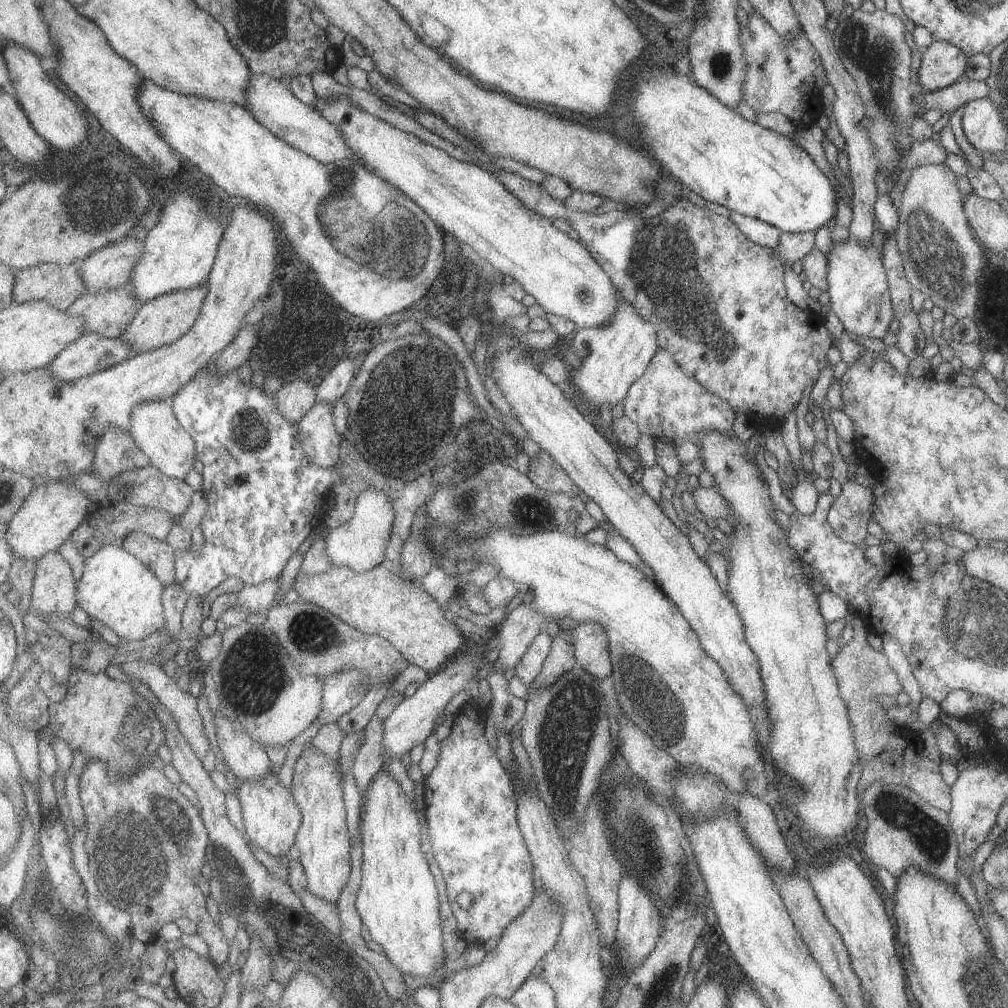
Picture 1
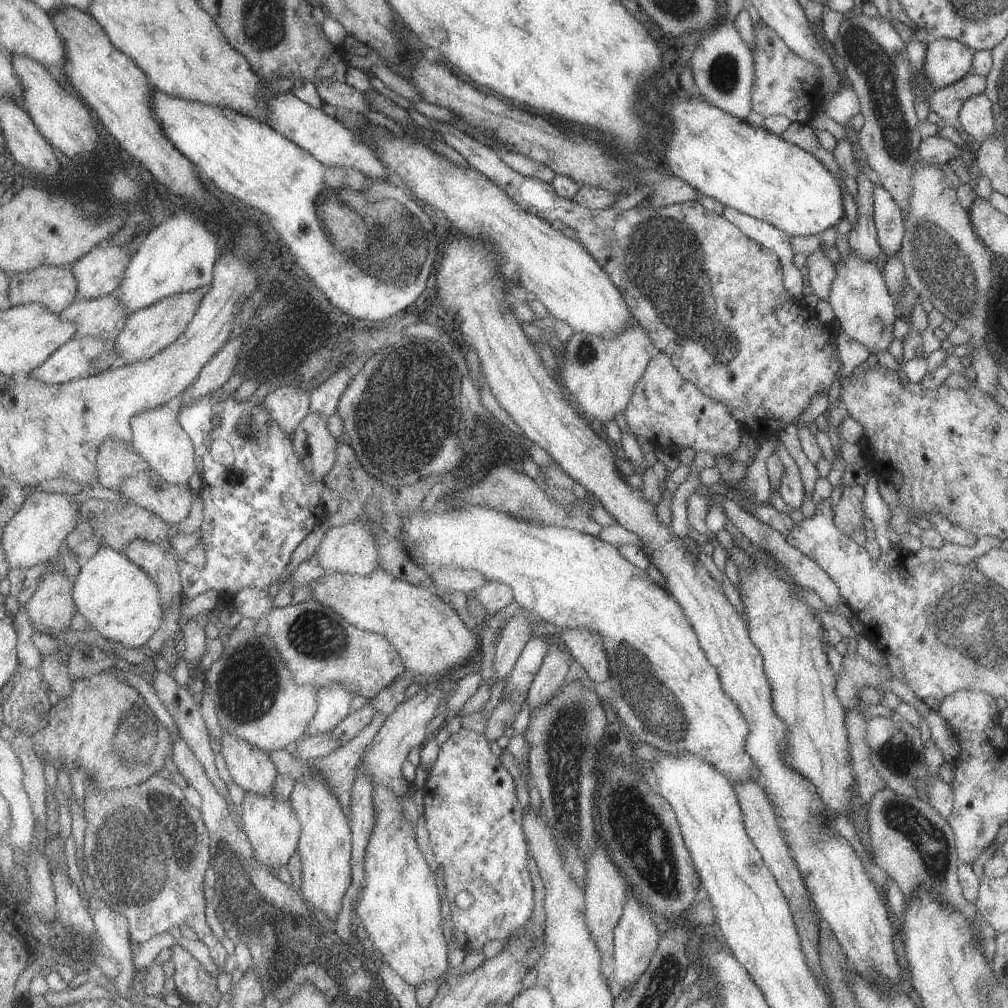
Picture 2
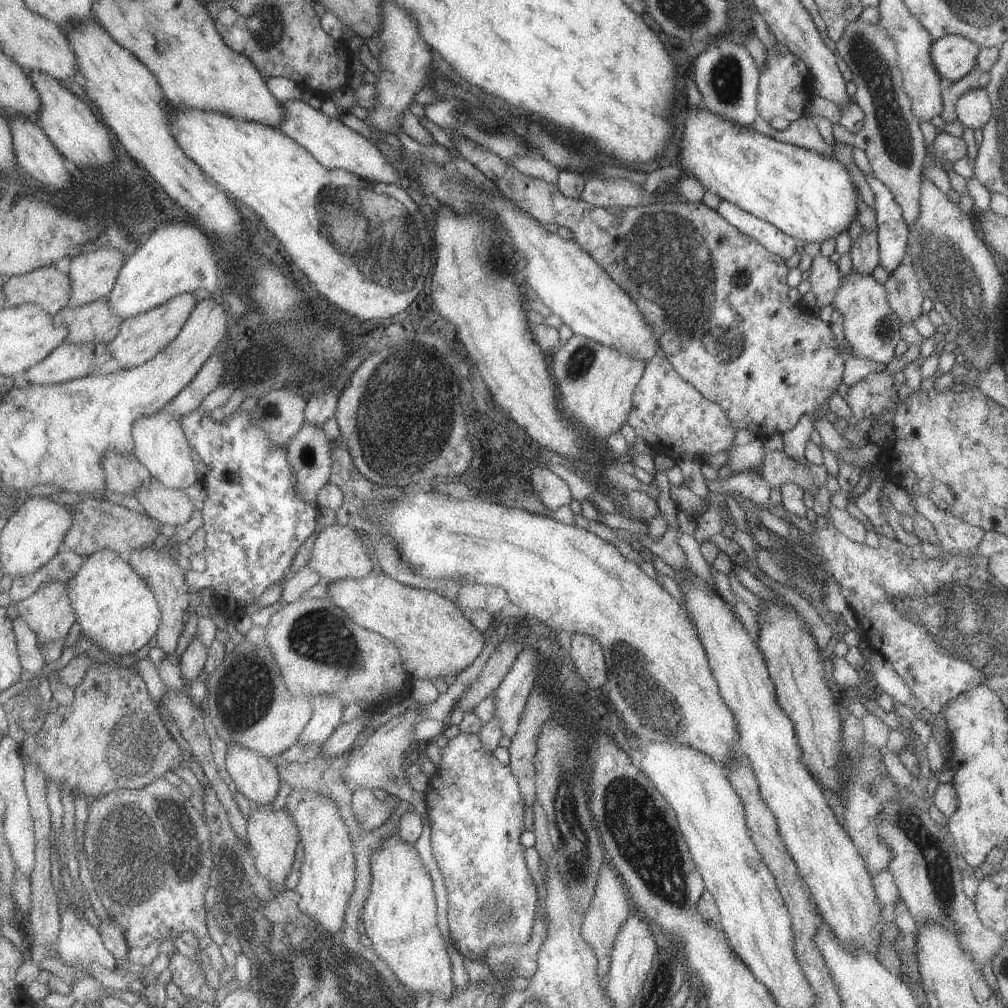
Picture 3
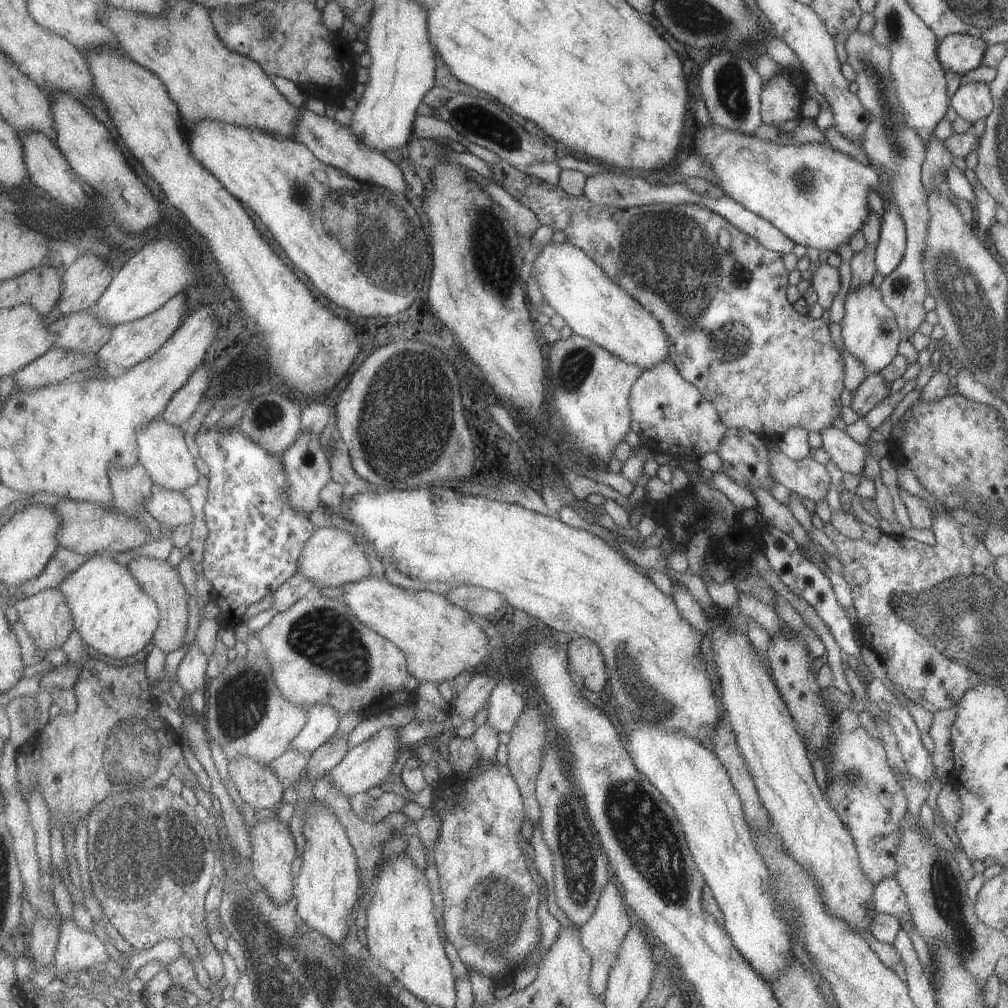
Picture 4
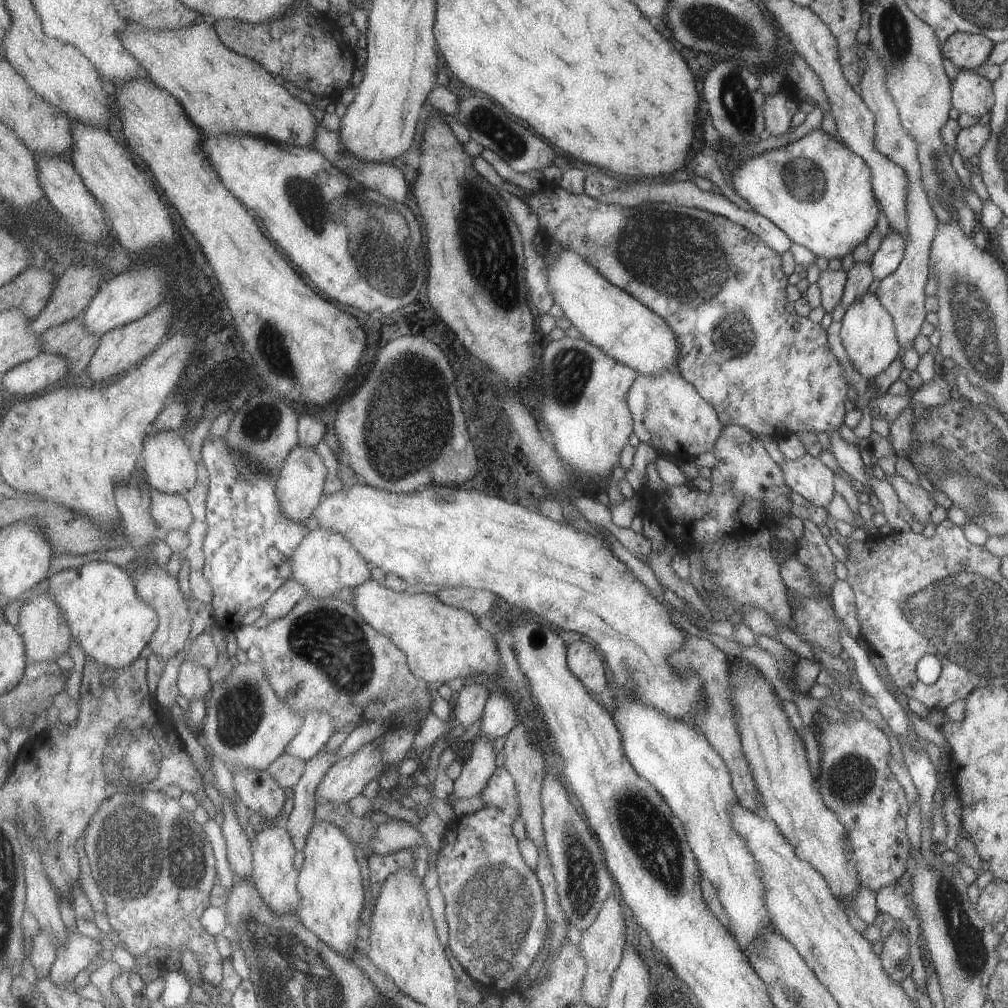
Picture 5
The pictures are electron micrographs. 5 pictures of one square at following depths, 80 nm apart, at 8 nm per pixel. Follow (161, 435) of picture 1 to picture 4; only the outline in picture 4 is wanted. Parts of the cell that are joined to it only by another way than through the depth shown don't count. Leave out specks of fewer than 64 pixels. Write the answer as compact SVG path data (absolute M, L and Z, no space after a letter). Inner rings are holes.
M161 416L161 420L153 419L153 422L141 427L137 436L140 462L149 471L155 483L172 491L184 491L197 484L201 475L197 472L195 456L191 454L185 442L184 427L171 424Z

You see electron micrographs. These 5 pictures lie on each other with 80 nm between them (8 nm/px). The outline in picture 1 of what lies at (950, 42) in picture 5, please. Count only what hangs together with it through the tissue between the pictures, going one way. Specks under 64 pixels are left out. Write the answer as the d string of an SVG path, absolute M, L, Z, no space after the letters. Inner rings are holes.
M932 40L925 49L917 68L917 84L923 92L939 90L952 85L963 76L967 57L954 44Z

